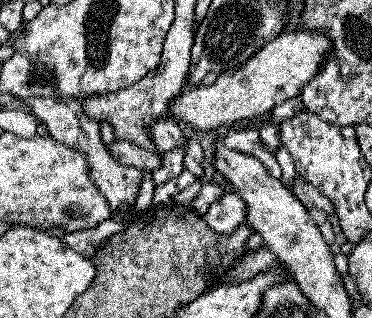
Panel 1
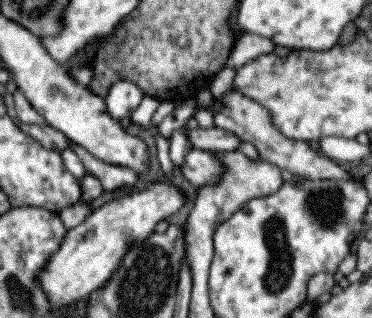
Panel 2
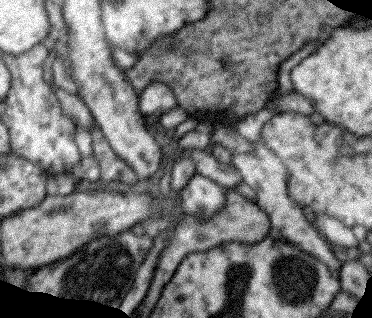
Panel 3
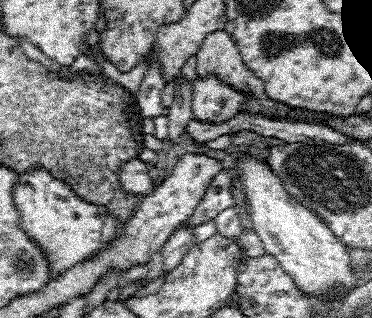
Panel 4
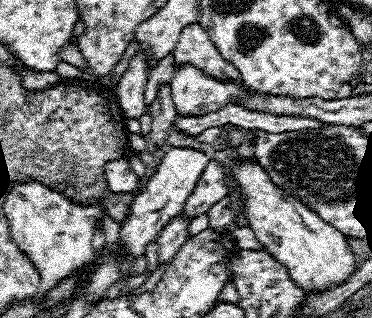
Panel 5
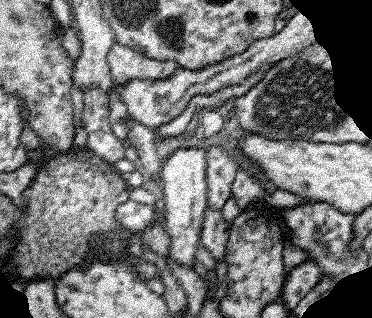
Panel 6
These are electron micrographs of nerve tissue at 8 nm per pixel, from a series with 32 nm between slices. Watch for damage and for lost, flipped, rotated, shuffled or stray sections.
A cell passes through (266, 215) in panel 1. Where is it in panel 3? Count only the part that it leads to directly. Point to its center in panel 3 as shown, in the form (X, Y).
(115, 105)

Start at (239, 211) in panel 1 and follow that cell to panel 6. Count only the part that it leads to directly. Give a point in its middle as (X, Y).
(131, 214)

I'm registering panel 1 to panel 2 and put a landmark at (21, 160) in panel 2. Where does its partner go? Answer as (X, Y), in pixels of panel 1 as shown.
(334, 172)

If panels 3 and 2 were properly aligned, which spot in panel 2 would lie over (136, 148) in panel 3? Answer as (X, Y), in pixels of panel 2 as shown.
(126, 151)

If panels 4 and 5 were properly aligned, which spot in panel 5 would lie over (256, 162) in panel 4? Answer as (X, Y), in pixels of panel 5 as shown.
(242, 154)

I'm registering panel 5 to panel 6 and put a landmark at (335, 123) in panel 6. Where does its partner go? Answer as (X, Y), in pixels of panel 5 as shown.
(336, 206)

